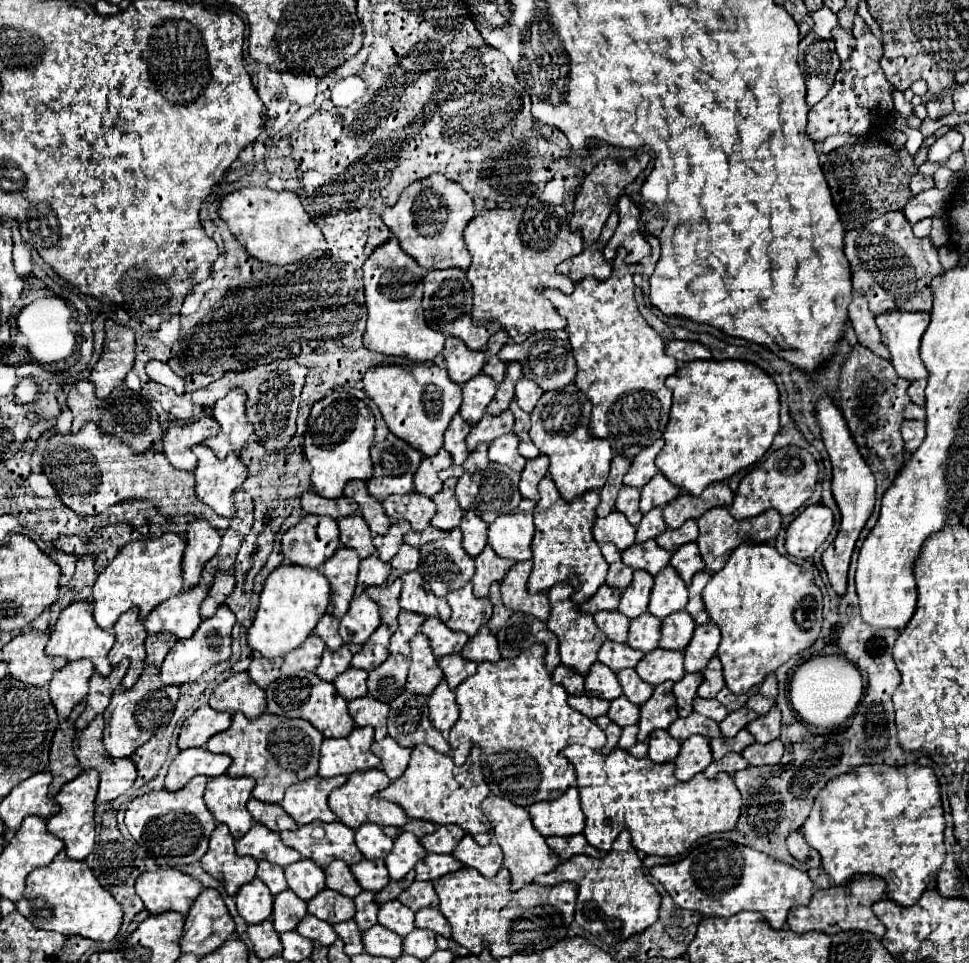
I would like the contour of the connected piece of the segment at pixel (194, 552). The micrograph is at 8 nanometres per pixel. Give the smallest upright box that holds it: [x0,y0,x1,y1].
[182,520,220,590]

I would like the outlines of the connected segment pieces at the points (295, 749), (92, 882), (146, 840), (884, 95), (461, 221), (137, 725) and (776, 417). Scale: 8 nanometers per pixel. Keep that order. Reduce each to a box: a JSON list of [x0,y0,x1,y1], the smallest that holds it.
[[206,712,322,804],[16,850,122,942],[126,776,216,868],[806,16,892,142],[382,174,476,268],[104,636,180,758],[656,360,780,496]]

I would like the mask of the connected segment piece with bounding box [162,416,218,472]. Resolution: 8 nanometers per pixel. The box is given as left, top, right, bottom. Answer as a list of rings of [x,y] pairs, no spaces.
[[[200,418],[192,424],[174,424],[168,428],[162,444],[168,462],[178,470],[194,470],[196,456],[192,454],[194,444],[202,444],[206,438],[218,434],[218,422],[214,418]]]

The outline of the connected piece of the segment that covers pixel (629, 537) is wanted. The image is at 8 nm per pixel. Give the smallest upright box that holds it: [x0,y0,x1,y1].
[592,510,636,550]

